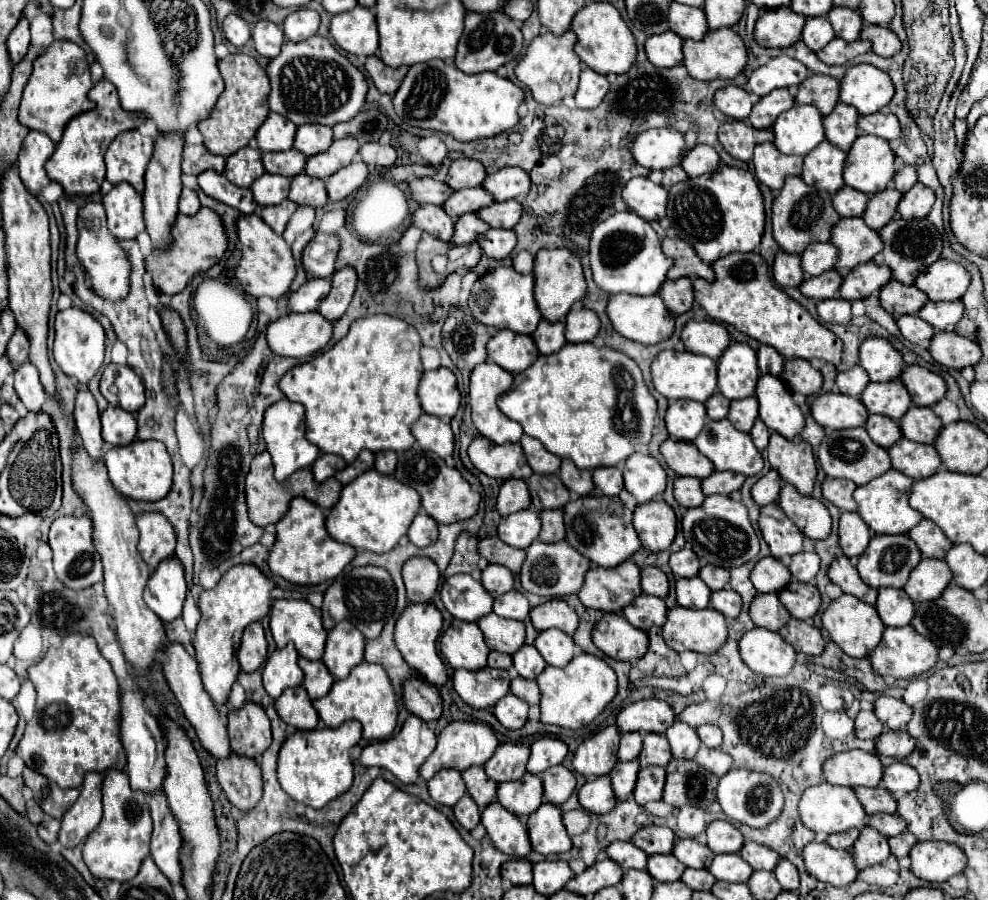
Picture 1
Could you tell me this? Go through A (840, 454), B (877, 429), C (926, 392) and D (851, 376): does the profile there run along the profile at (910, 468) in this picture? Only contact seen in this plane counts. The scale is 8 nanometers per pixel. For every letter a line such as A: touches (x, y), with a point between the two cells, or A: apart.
A: touches (889, 458)
B: touches (895, 442)
C: apart
D: apart

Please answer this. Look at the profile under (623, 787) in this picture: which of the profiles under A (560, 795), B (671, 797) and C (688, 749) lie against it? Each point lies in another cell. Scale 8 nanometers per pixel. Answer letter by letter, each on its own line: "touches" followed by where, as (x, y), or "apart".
A: apart
B: apart
C: apart

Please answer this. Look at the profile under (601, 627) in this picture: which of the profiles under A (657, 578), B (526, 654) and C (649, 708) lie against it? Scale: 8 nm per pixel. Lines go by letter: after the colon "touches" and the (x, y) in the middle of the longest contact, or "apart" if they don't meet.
A: apart
B: apart
C: apart

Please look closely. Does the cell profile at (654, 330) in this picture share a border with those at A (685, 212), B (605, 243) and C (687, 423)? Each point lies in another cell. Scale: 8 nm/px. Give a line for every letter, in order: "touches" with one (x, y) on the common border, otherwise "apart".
A: apart
B: touches (634, 294)
C: apart

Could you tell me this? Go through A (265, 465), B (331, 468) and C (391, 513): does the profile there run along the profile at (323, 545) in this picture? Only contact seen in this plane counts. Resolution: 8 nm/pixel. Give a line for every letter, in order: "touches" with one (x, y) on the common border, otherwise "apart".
A: touches (304, 498)
B: apart
C: touches (333, 538)

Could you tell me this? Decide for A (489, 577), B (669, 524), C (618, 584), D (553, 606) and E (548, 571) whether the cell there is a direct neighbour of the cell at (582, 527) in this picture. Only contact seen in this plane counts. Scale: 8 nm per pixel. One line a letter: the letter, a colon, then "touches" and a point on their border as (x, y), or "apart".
A: apart
B: touches (636, 531)
C: touches (610, 567)
D: apart
E: touches (578, 551)

